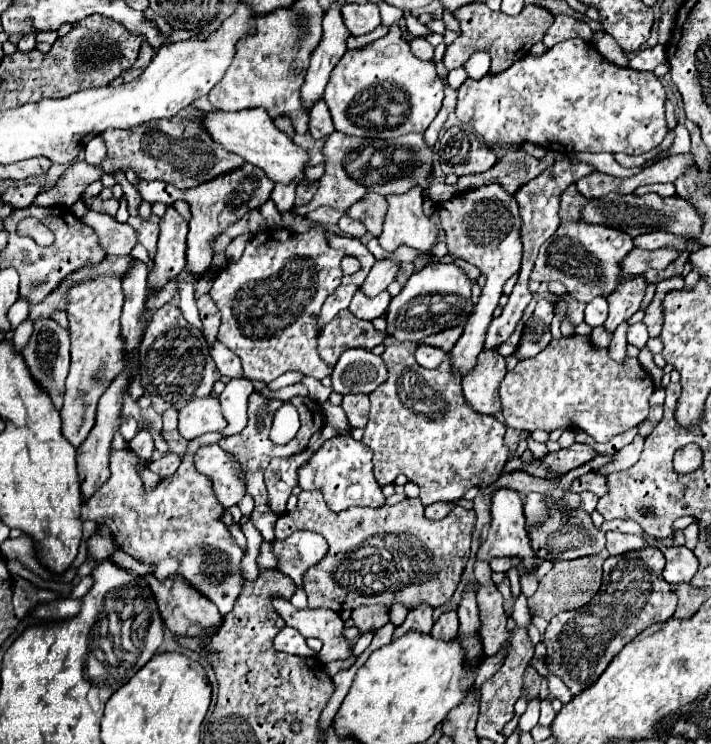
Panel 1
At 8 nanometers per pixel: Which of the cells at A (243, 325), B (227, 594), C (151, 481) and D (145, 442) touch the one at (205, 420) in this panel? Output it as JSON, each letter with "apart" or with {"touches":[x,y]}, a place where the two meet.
{"A":"apart","B":{"touches":[205,433]},"C":"apart","D":"apart"}

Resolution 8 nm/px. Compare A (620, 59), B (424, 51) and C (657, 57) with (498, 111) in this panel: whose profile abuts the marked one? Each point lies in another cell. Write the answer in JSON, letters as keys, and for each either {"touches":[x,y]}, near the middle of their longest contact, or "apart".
{"A":{"touches":[606,59]},"B":"apart","C":{"touches":[639,70]}}

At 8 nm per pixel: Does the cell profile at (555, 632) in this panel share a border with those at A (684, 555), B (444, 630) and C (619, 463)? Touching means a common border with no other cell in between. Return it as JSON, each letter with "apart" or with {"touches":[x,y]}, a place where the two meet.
{"A":{"touches":[664,565]},"B":"apart","C":"apart"}

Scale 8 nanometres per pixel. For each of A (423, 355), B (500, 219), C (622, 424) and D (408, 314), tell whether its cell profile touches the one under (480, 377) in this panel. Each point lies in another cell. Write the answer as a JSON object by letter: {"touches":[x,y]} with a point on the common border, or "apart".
{"A":"apart","B":{"touches":[475,363]},"C":{"touches":[498,391]},"D":"apart"}

